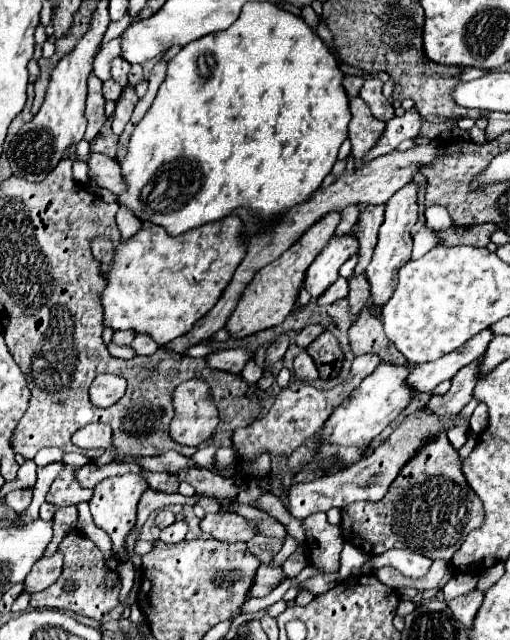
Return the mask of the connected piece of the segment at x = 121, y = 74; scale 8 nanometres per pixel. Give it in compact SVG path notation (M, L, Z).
M120 57L112 59L112 63L110 63L110 75L112 75L112 79L116 83L120 83L120 85L128 83L128 71L130 71L130 63L126 63Z

